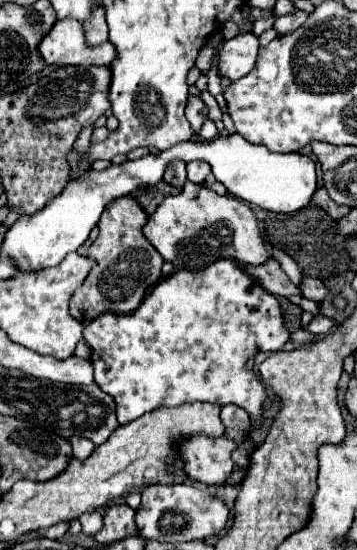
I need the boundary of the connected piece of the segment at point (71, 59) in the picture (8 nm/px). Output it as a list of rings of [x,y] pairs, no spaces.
[[[58,20],[52,32],[48,32],[48,36],[40,42],[40,52],[48,66],[108,66],[118,54],[116,46],[110,42],[96,48],[88,46],[78,20]]]

